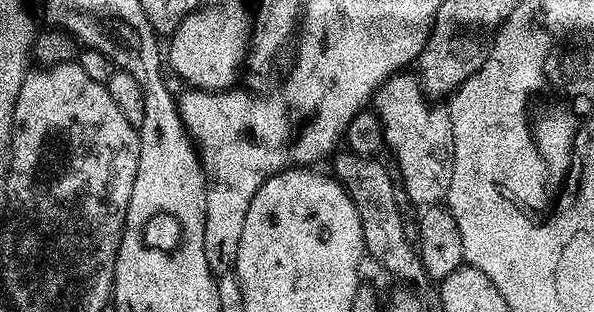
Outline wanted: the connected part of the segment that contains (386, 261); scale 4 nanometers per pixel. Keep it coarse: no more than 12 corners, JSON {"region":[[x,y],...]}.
{"region":[[334,154],[361,215],[363,248],[388,274],[425,281],[379,157]]}

